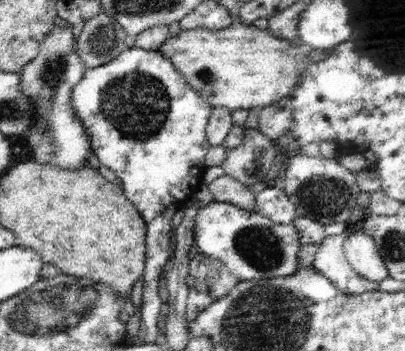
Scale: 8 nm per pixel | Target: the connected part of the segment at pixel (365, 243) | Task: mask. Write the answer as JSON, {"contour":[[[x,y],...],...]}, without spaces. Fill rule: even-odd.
{"contour":[[[348,234],[344,240],[343,250],[346,259],[357,274],[378,283],[389,277],[384,258],[370,234]]]}

